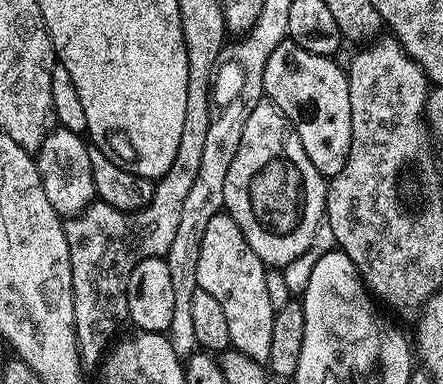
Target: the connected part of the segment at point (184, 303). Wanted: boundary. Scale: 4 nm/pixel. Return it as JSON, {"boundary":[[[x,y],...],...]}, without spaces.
{"boundary":[[[220,109],[215,111],[210,129],[206,132],[206,145],[202,147],[202,165],[198,168],[198,177],[182,204],[182,220],[178,223],[178,233],[174,235],[174,244],[170,244],[166,255],[170,277],[174,283],[174,320],[170,320],[166,335],[181,360],[188,359],[198,350],[190,309],[190,296],[194,296],[198,288],[198,248],[202,248],[206,224],[210,224],[210,219],[224,210],[226,172],[230,172],[230,160],[234,160],[238,152],[242,128],[246,128],[246,122],[238,120],[236,116],[224,116]]]}

